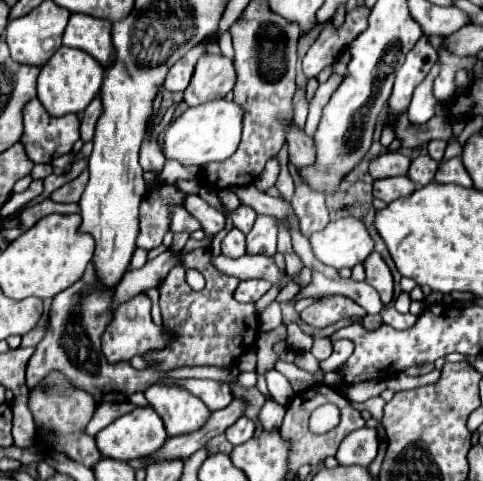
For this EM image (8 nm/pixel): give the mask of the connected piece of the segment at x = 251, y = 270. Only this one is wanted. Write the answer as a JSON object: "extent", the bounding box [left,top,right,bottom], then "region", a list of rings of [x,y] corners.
{"extent":[212,255,288,285],"region":[[[212,255],[212,265],[226,273],[226,275],[232,275],[236,279],[264,279],[264,281],[270,281],[270,283],[276,283],[276,281],[282,281],[282,285],[286,283],[288,275],[282,273],[276,265],[274,265],[274,259],[272,257],[266,257],[266,255],[242,255],[238,259],[230,259],[230,257],[224,257],[224,255]]]}

